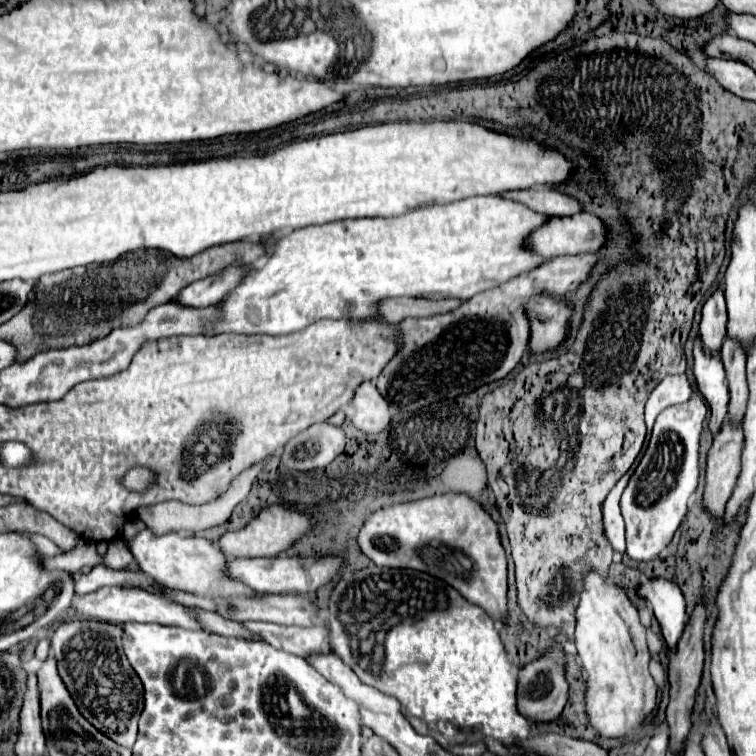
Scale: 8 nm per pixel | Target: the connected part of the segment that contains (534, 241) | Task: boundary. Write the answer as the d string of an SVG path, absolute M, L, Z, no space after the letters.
M580 212L576 216L564 218L556 216L542 228L534 230L534 234L528 238L530 248L542 254L544 258L598 252L606 242L608 242L606 224L590 212Z

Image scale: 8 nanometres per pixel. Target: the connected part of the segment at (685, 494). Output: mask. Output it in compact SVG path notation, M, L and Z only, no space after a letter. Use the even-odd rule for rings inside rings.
M686 374L666 376L652 390L646 402L648 430L652 430L652 424L656 420L652 436L650 436L650 444L638 468L630 476L630 482L622 494L620 506L606 506L606 500L602 504L604 536L608 538L608 542L612 544L616 552L624 552L624 542L626 542L626 554L636 562L654 560L670 544L676 528L686 516L686 502L698 486L698 474L700 474L698 472L698 442L700 442L700 432L702 432L702 424L704 424L708 408L700 394L694 394L692 398L690 396L692 396L692 386ZM624 522L626 522L626 536L624 536Z

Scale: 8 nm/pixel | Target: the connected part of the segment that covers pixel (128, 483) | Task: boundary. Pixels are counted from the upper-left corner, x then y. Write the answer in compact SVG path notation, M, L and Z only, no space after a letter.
M134 468L124 478L124 486L130 488L130 490L138 490L138 492L144 490L150 482L152 482L150 470L146 470L146 468Z

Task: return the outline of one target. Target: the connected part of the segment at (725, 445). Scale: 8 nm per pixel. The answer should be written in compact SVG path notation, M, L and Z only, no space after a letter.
M724 422L720 434L714 436L712 448L706 456L706 486L704 486L704 506L712 520L722 518L728 494L736 484L736 474L740 472L740 446L742 446L742 426L732 428Z

